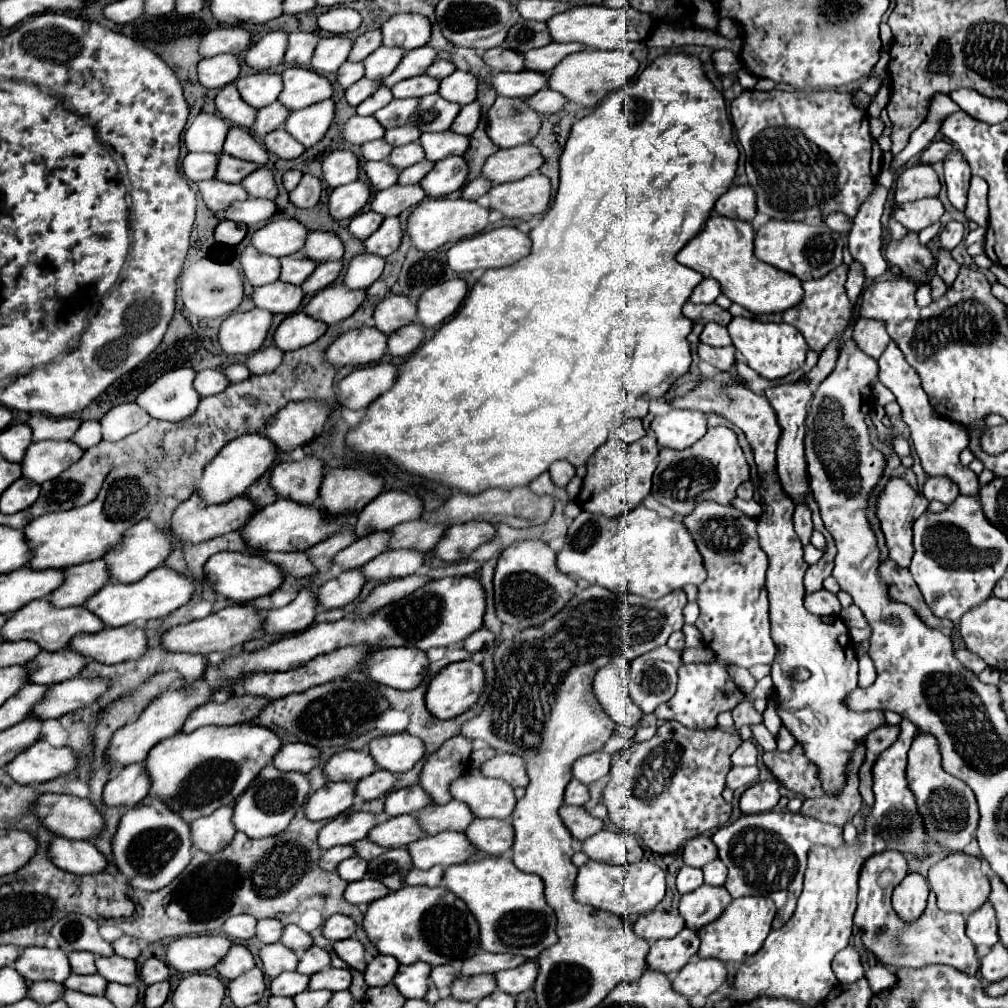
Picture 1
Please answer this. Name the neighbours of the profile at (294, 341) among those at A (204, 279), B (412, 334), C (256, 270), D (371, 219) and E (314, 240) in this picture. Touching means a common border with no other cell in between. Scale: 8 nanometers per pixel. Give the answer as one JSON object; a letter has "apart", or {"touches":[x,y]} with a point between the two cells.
{"A":"apart","B":"apart","C":"apart","D":"apart","E":"apart"}

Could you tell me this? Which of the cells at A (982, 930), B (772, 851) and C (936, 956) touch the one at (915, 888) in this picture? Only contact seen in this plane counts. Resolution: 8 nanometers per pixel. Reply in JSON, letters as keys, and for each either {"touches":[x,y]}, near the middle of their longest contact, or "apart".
{"A":"apart","B":"apart","C":{"touches":[894,908]}}

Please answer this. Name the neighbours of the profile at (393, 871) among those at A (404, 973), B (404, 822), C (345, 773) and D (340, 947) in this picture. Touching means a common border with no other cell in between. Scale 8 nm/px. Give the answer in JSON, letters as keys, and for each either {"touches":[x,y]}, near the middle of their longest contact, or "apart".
{"A":"apart","B":{"touches":[397,847]},"C":"apart","D":"apart"}

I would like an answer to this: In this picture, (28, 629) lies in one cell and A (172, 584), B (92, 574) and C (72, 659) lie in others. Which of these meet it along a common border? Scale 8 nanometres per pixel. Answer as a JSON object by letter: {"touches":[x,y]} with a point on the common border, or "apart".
{"A":{"touches":[95,614]},"B":{"touches":[63,607]},"C":{"touches":[55,651]}}

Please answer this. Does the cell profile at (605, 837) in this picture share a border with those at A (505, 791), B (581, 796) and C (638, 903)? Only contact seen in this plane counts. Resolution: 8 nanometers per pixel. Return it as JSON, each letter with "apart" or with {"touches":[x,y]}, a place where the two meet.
{"A":"apart","B":"apart","C":{"touches":[613,863]}}

